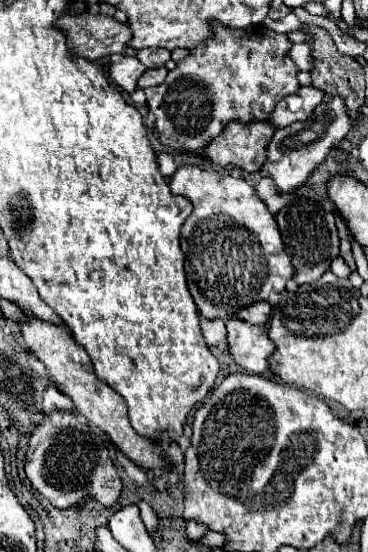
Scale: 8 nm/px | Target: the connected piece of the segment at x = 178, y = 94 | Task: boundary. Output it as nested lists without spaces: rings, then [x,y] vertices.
[[[221,22],[213,26],[213,38],[195,46],[187,58],[177,62],[177,68],[171,70],[161,86],[147,88],[147,108],[155,114],[155,126],[159,130],[159,140],[163,146],[169,146],[179,152],[197,152],[201,154],[203,148],[221,134],[227,122],[259,122],[267,120],[277,102],[289,94],[299,90],[297,72],[299,68],[287,56],[291,42],[287,34],[277,34],[267,30],[265,26],[249,26],[249,30],[229,30],[223,28]]]

